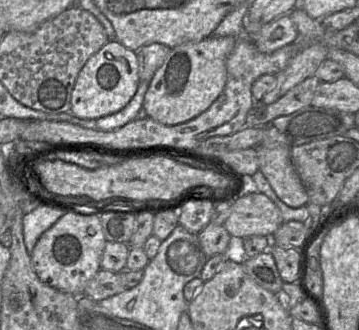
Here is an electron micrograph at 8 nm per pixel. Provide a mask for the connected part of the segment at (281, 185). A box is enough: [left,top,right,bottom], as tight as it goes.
[258,146,309,208]

